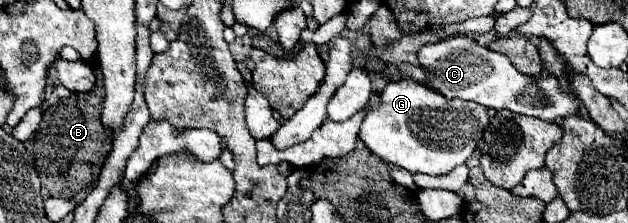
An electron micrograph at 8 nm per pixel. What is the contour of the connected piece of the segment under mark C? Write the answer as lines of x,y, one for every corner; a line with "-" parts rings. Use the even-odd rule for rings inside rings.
449,36
437,44
425,44
417,52
417,58
421,68
427,72
427,86
449,100
473,100
485,108
509,110
547,122
559,122
559,118
565,118
567,114
579,114
581,110
581,102
575,94
563,94
559,90
557,78
525,76
515,70
507,56
479,46
467,36

